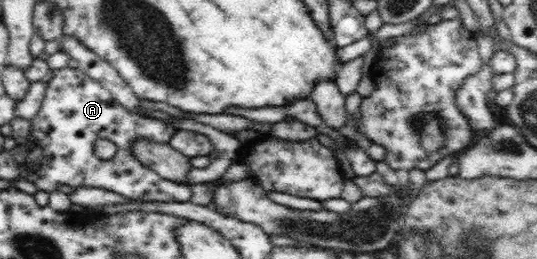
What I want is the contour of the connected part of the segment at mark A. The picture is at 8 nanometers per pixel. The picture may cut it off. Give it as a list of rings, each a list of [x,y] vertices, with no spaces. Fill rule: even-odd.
[[[67,67],[50,72],[54,77],[46,84],[40,110],[29,121],[32,122],[32,136],[36,138],[36,144],[52,160],[38,160],[38,164],[28,166],[32,174],[38,176],[28,176],[30,172],[24,172],[24,180],[35,184],[37,190],[48,193],[58,190],[60,184],[67,184],[73,188],[104,188],[120,196],[145,202],[190,200],[190,184],[178,184],[162,178],[156,171],[138,161],[130,149],[130,144],[138,138],[169,144],[176,128],[166,121],[128,111],[109,90],[79,69]],[[100,138],[116,145],[117,151],[111,159],[100,159],[94,153],[96,140]]]

